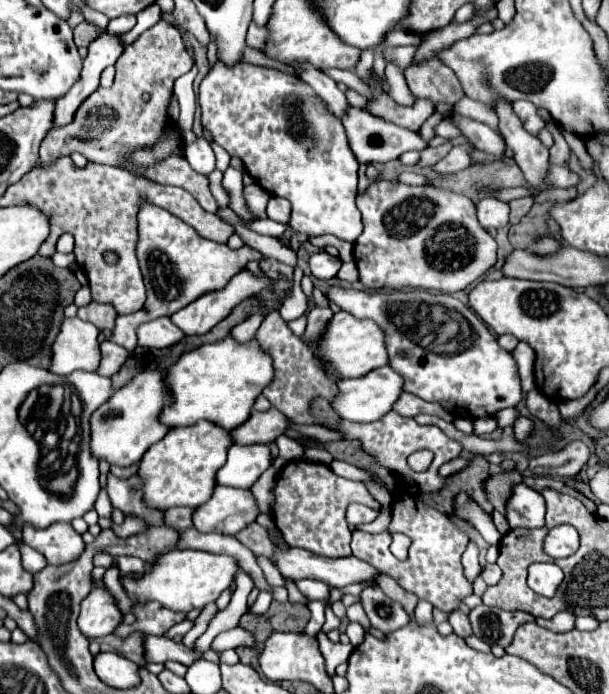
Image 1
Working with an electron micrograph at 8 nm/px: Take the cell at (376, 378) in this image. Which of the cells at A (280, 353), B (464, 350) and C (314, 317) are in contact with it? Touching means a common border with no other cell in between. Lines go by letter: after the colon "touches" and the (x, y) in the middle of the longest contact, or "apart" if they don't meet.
A: touches (337, 390)
B: touches (399, 374)
C: apart

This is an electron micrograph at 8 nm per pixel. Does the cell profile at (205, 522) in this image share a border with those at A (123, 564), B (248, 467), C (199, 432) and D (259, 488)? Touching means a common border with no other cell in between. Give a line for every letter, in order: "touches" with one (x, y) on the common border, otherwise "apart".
A: apart
B: touches (232, 487)
C: touches (207, 499)
D: touches (255, 500)

